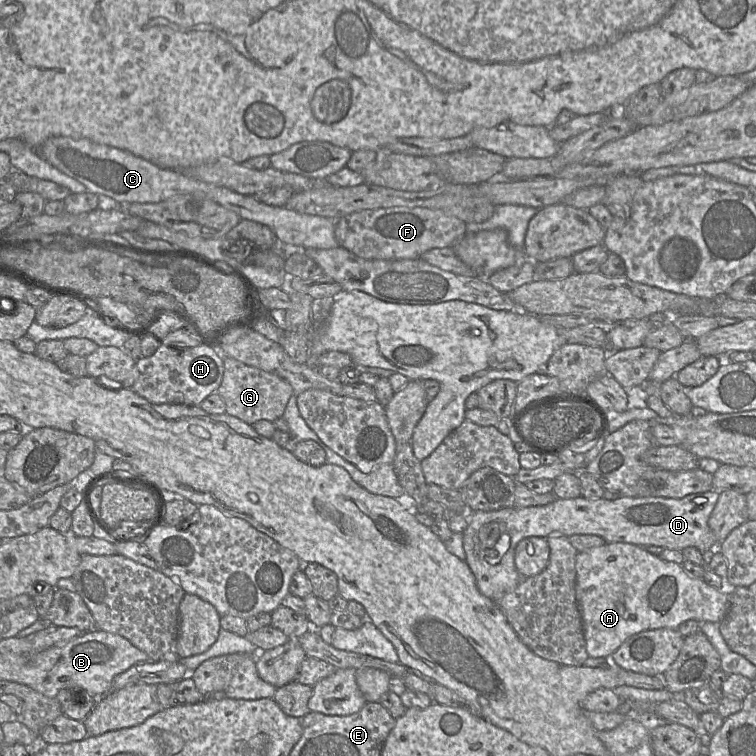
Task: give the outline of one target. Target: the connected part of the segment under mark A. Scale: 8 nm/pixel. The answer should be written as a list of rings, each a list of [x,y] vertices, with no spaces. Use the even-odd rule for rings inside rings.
[[[605,543],[576,555],[576,600],[583,622],[589,657],[610,658],[629,637],[645,630],[677,629],[687,620],[720,623],[729,608],[728,594],[702,579],[690,577],[681,565],[661,560],[640,546],[629,543]]]

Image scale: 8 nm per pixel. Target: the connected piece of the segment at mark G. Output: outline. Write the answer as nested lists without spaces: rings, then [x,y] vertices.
[[[225,357],[223,378],[216,393],[225,402],[225,413],[253,425],[259,420],[275,421],[280,418],[293,394],[293,388],[276,374],[248,366],[234,358]]]

